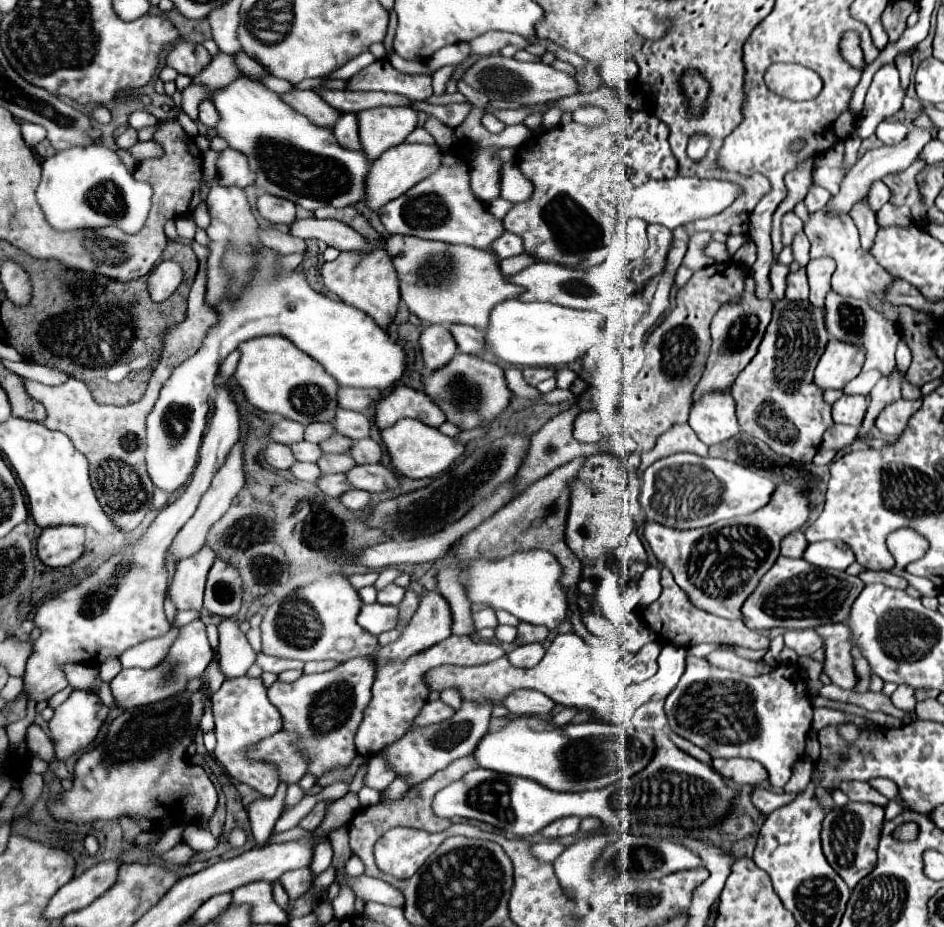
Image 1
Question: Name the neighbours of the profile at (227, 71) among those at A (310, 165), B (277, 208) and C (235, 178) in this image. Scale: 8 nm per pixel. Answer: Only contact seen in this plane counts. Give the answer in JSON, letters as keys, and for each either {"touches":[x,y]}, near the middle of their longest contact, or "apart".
{"A":{"touches":[224,86]},"B":"apart","C":"apart"}

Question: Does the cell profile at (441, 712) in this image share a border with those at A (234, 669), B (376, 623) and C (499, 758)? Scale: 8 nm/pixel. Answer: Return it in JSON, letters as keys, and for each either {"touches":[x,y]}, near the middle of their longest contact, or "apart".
{"A":"apart","B":"apart","C":"apart"}

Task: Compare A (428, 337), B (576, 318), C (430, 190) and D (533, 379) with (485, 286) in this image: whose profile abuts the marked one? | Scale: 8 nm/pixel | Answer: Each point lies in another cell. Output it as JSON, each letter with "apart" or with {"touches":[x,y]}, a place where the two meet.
{"A":{"touches":[437,324]},"B":{"touches":[498,304]},"C":{"touches":[441,241]},"D":"apart"}

